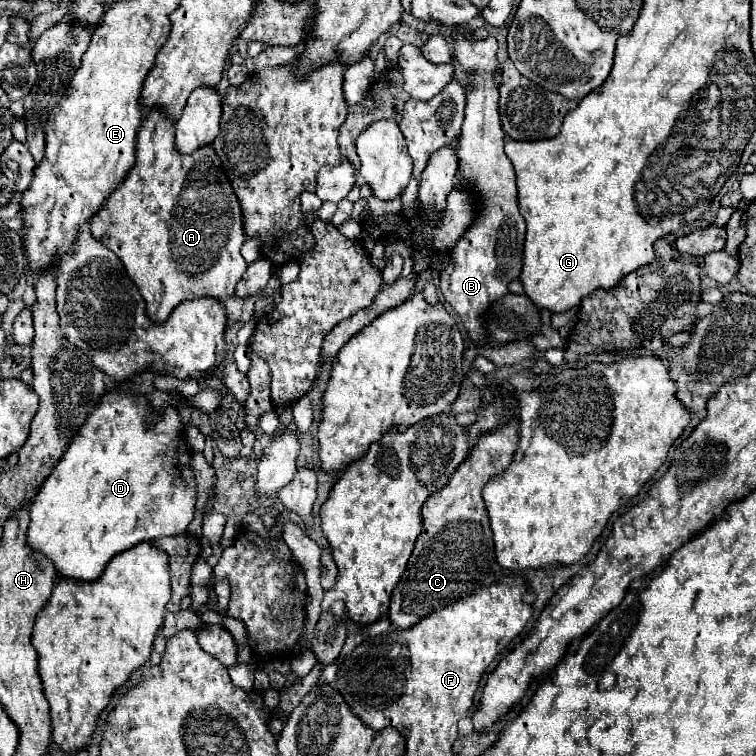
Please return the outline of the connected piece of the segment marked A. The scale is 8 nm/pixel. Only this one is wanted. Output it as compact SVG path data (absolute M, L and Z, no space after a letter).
M150 108L148 114L144 116L142 120L142 126L140 126L140 132L138 132L138 144L136 144L136 164L134 168L126 174L126 180L122 180L122 184L110 192L110 196L106 198L106 204L102 204L102 208L90 218L90 230L92 230L92 236L96 240L100 240L104 246L108 246L126 266L126 272L128 276L134 280L134 284L138 286L140 294L144 296L146 300L146 312L152 320L156 322L164 322L170 312L184 300L192 300L192 298L202 298L202 296L212 296L212 298L218 298L218 300L226 300L230 296L234 296L236 292L236 284L238 280L242 278L242 274L246 272L248 264L246 260L240 256L240 246L242 242L246 240L246 234L244 234L244 220L242 220L242 208L238 206L238 198L236 198L236 192L222 168L222 162L218 160L212 144L208 146L202 146L198 150L194 150L192 154L182 154L176 150L176 144L174 144L174 120L160 108Z

